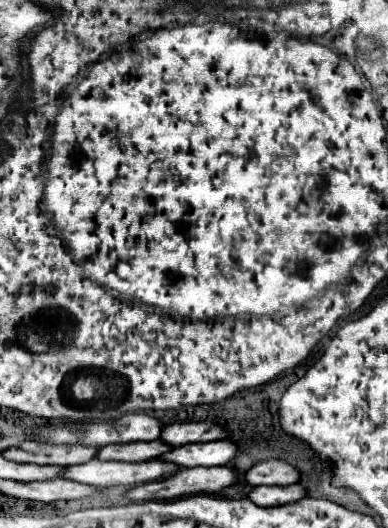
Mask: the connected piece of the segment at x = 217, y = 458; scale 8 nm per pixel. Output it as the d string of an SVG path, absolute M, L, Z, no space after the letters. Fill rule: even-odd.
M218 440L206 444L186 444L178 446L168 454L162 454L162 460L174 462L182 468L194 466L226 466L240 454L240 448L232 440Z

